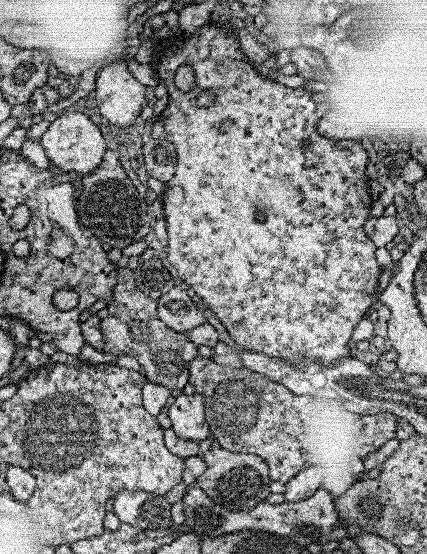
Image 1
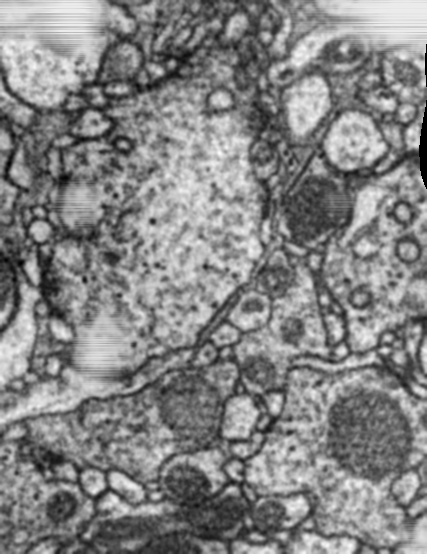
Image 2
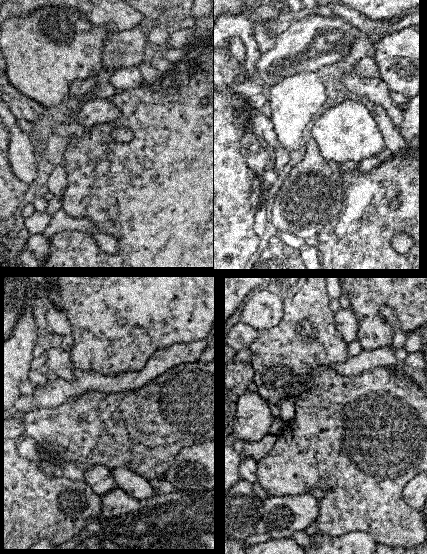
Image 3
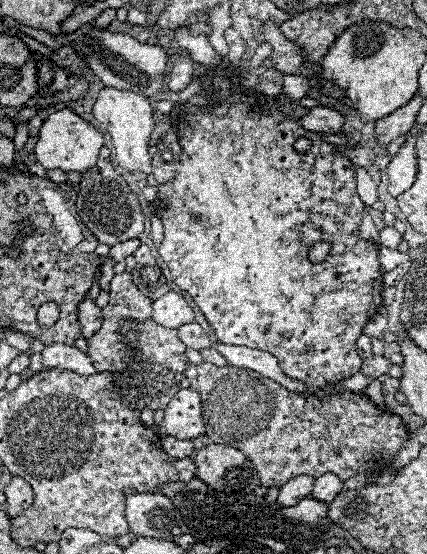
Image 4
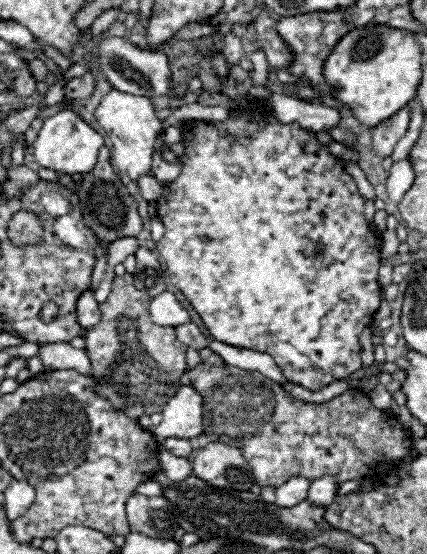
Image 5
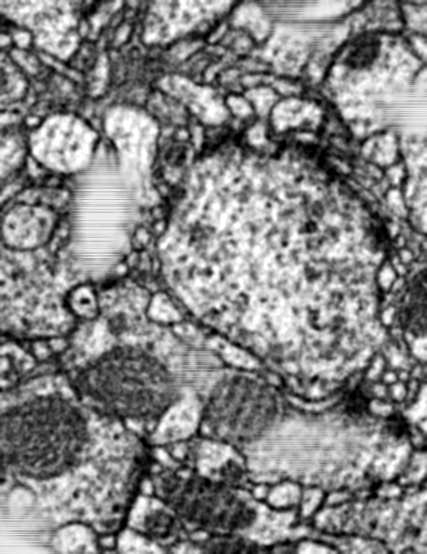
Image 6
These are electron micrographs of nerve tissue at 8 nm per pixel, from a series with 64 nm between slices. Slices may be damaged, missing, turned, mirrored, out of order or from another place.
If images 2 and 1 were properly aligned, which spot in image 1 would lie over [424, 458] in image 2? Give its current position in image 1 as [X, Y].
[2, 458]

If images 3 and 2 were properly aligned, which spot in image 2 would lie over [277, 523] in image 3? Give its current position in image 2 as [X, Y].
[266, 523]

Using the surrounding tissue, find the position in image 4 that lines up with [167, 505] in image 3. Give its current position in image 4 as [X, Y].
[263, 510]

